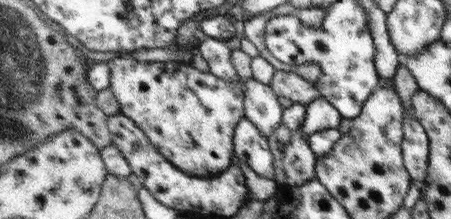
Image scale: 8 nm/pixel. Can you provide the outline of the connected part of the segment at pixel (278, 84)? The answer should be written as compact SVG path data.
M277 70L269 85L279 98L288 99L292 103L309 105L320 97L320 90L295 72Z

